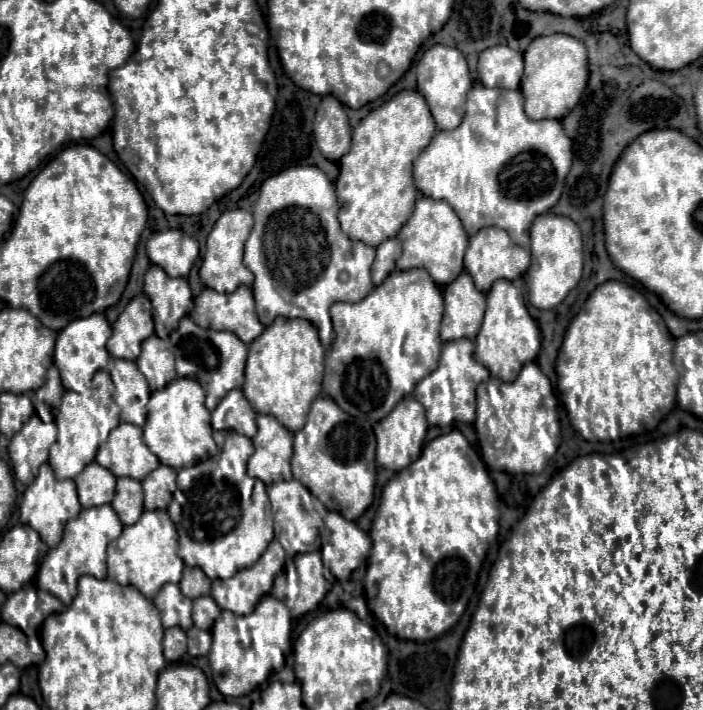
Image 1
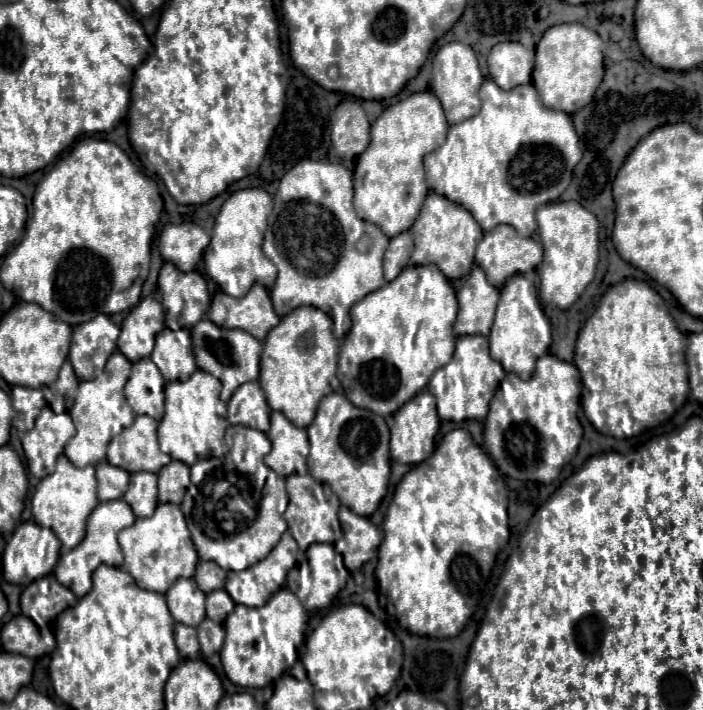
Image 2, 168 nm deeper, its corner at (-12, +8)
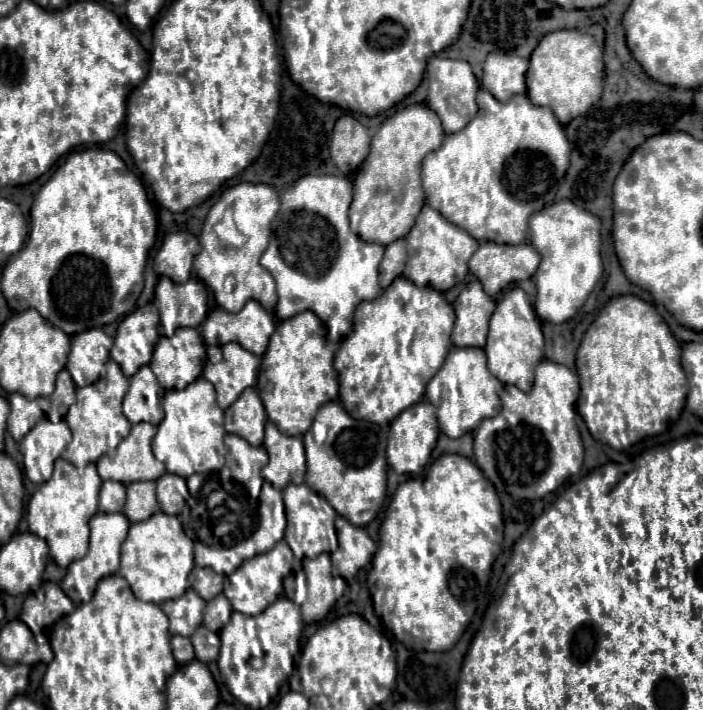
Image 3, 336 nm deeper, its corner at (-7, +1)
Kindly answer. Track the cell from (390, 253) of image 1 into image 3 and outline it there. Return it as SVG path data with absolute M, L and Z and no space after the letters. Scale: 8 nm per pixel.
M395 240L389 246L385 246L385 256L379 266L379 286L387 288L397 276L401 276L405 262L407 262L405 240Z

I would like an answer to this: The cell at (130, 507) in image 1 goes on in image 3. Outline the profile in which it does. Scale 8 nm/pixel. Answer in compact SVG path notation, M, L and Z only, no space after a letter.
M133 482L127 486L127 504L123 514L129 518L129 522L141 522L147 520L158 510L157 498L155 498L155 482Z

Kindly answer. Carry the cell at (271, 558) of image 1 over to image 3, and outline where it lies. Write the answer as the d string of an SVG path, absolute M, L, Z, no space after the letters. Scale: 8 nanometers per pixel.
M281 540L273 550L259 554L251 560L245 560L231 576L225 578L225 590L223 594L229 598L233 610L241 614L261 614L271 602L275 602L283 594L283 578L291 572L293 564L293 552L285 540Z

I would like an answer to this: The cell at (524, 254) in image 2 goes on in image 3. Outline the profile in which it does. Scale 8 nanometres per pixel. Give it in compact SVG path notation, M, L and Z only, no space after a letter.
M481 242L469 260L469 270L479 278L489 296L497 296L507 284L529 280L539 266L539 252L531 244L507 246Z

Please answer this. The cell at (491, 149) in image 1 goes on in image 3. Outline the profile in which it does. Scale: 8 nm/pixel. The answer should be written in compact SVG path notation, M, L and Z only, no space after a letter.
M479 90L477 106L477 116L463 130L449 134L441 148L423 160L421 178L427 204L439 210L449 222L455 222L455 226L467 230L475 240L521 244L527 238L529 216L555 200L557 186L563 182L569 166L569 140L553 112L533 106L525 94L517 94L503 104L487 90Z

